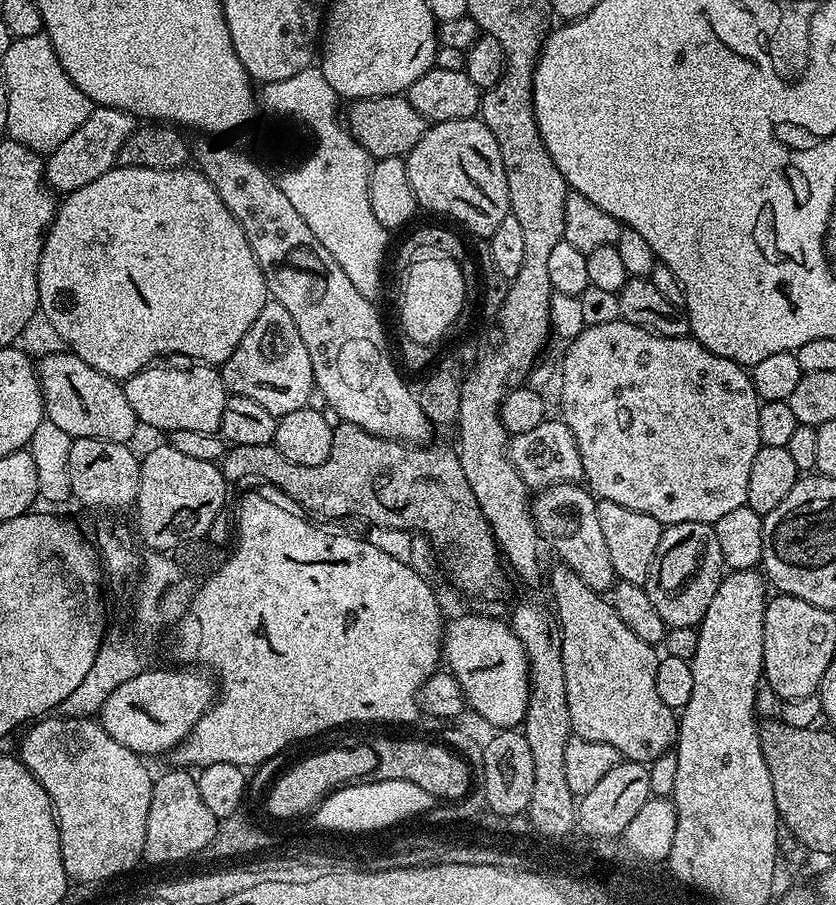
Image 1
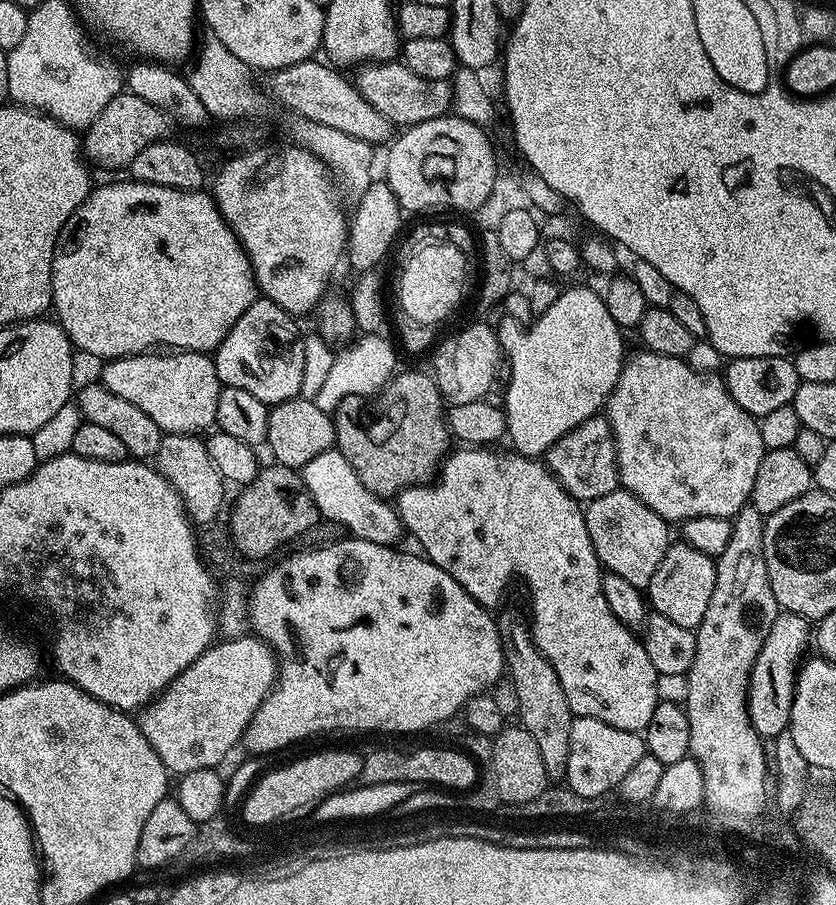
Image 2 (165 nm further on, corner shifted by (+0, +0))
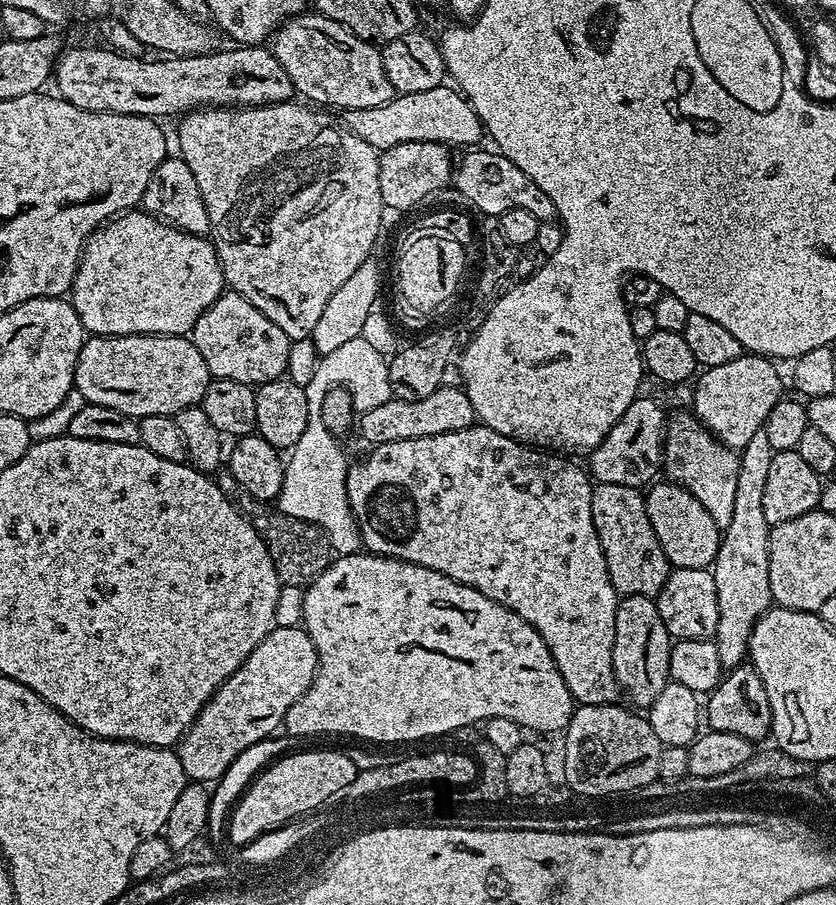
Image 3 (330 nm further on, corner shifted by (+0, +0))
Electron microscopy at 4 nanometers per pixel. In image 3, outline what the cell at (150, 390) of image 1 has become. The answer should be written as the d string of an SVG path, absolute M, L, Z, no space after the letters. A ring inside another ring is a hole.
M89 335L85 339L82 350L78 354L78 362L76 363L76 382L74 387L83 394L85 401L89 404L97 404L98 406L110 406L110 410L118 410L122 414L139 418L141 416L171 416L175 417L177 412L186 410L187 408L197 407L203 401L210 373L206 366L206 358L202 358L202 354L198 354L198 346L194 346L194 342L188 336L94 336Z

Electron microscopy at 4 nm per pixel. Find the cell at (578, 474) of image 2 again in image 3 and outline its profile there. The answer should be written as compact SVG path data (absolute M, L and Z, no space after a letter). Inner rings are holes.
M638 398L587 457L587 471L596 484L617 484L643 489L657 479L664 463L666 415L656 400Z

